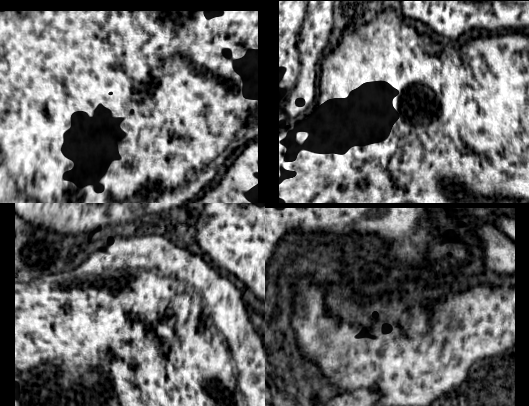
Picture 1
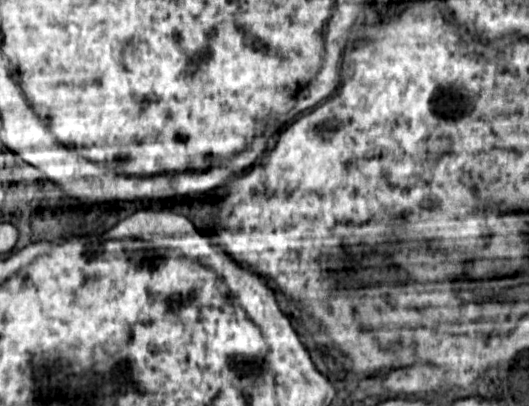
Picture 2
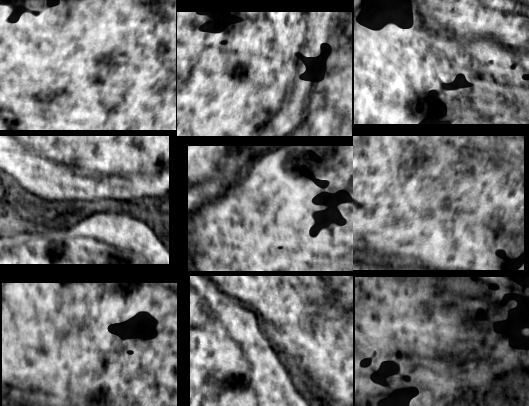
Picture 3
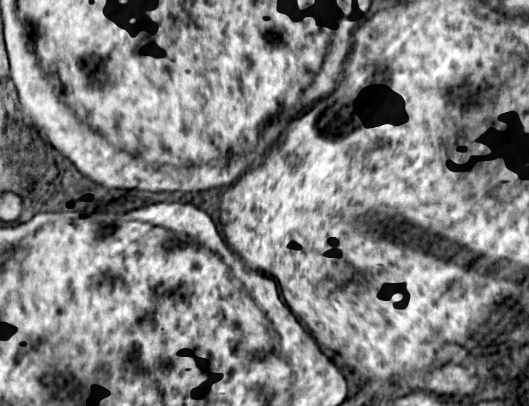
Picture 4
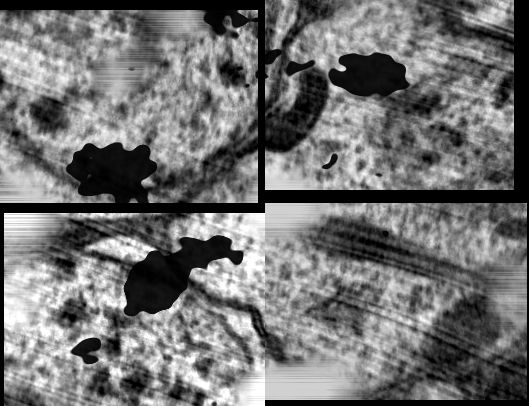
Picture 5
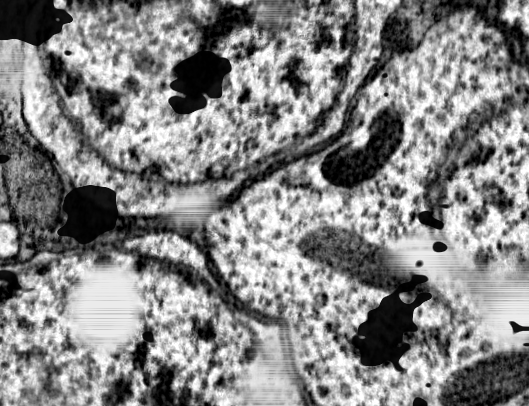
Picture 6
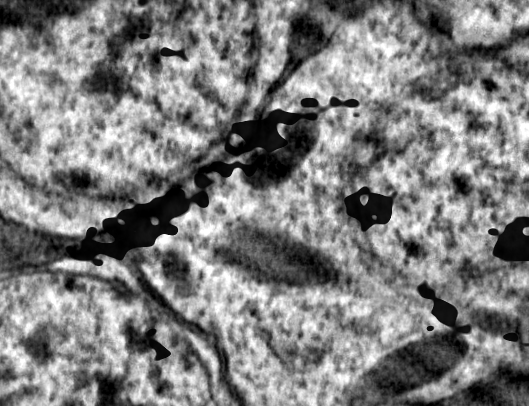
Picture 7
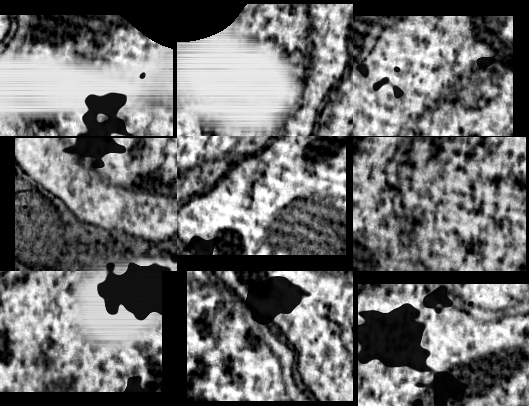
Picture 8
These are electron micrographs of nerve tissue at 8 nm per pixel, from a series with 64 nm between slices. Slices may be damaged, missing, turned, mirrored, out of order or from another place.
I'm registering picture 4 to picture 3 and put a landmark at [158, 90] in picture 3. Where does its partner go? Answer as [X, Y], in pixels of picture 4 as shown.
[201, 70]

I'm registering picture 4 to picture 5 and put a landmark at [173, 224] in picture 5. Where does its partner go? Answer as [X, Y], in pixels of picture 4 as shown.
[224, 193]

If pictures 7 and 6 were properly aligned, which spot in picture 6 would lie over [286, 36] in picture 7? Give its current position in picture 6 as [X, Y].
[377, 32]

